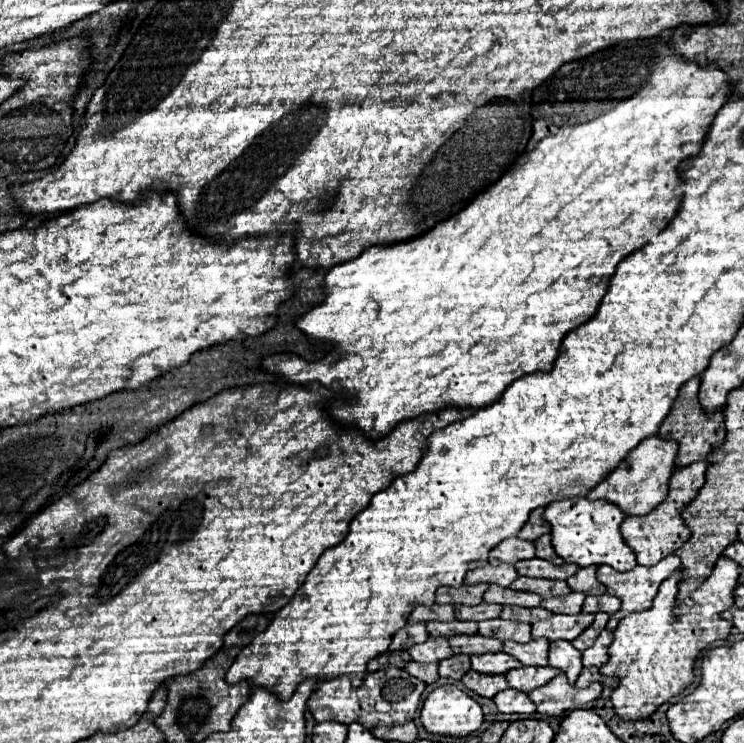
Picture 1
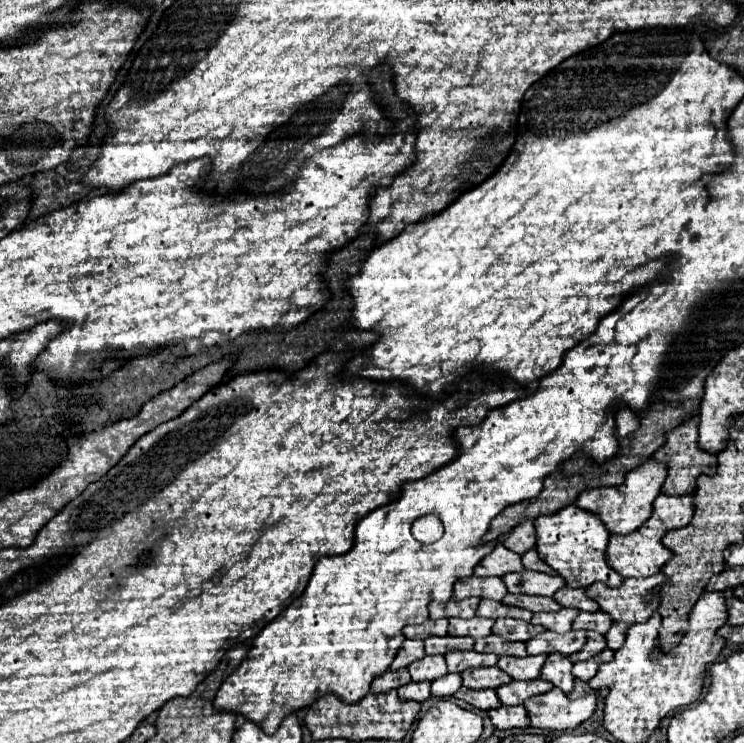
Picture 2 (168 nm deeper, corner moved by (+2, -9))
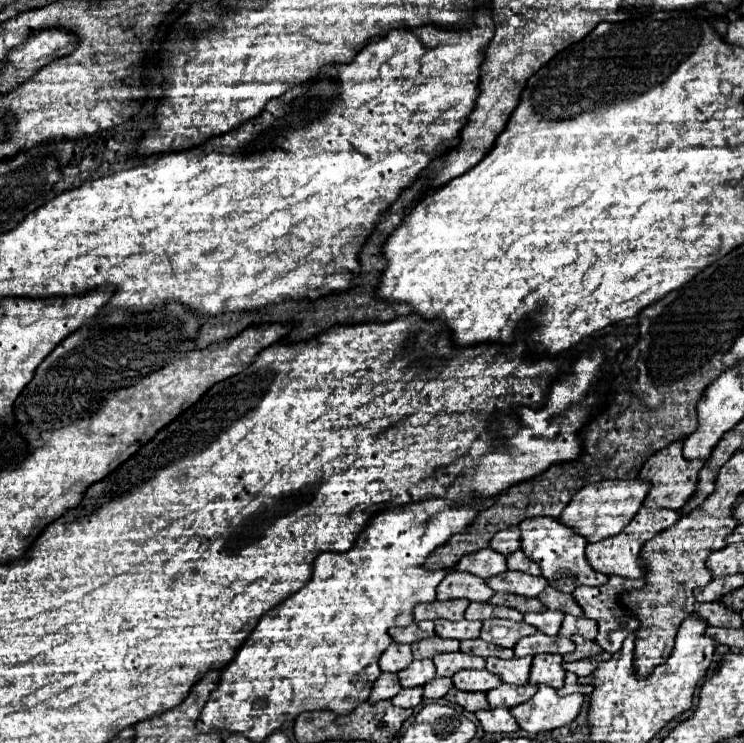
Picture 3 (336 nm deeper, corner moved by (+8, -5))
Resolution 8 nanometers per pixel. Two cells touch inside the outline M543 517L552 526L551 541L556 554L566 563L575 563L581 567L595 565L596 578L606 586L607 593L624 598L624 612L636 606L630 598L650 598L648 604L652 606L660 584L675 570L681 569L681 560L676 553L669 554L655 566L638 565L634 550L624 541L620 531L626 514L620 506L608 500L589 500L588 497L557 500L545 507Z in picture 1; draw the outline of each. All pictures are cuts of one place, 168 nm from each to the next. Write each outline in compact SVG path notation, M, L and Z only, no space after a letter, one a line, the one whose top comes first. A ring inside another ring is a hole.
M588 497L568 498L551 502L545 507L543 517L552 526L552 547L564 562L581 567L608 565L618 572L632 570L638 565L634 550L624 541L620 531L626 514L617 504L608 500L589 500Z
M676 553L669 554L667 558L660 560L655 566L637 565L632 570L618 572L608 565L597 567L596 578L604 586L607 593L616 598L624 598L624 612L628 612L634 600L630 598L650 598L650 606L658 593L660 584L664 583L666 578L681 569L681 560Z

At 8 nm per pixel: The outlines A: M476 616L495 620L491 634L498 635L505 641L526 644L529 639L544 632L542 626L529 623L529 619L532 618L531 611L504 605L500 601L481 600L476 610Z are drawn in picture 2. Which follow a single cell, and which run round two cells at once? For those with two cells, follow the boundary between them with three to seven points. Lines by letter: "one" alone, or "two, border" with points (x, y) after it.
A: two, border (494, 619), (511, 617), (528, 622)

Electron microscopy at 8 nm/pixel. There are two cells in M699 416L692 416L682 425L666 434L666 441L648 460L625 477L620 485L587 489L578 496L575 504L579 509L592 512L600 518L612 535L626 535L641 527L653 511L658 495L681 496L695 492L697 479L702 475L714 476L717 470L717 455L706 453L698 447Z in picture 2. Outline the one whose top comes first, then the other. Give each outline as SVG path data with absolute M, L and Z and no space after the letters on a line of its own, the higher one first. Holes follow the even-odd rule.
M692 416L682 425L666 434L666 441L660 449L656 450L653 458L658 463L663 463L667 469L667 476L661 488L661 494L668 496L681 496L695 492L697 479L702 475L714 476L717 470L717 455L706 453L698 447L699 416Z
M651 458L645 465L630 471L622 484L587 489L578 496L575 504L579 509L592 512L593 515L600 518L610 534L626 535L641 527L651 517L654 500L661 494L666 476L665 465Z

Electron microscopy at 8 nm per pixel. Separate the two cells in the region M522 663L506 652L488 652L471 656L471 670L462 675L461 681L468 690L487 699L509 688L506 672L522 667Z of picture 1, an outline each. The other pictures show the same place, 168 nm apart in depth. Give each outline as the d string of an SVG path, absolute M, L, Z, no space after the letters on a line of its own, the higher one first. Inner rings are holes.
M488 652L471 656L471 669L480 674L498 675L522 667L522 663L506 652Z
M471 669L462 675L461 681L468 690L487 699L493 698L497 692L509 688L504 674L487 675Z

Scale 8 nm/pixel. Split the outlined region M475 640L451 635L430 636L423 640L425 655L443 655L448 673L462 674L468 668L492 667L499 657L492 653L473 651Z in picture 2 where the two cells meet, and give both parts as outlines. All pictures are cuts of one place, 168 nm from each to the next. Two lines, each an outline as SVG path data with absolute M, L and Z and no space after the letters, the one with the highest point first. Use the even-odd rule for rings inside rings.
M451 635L430 636L423 640L425 655L445 655L448 651L471 651L475 640L469 637Z
M448 651L444 655L448 673L462 674L468 668L492 667L497 665L499 657L492 653L478 653L477 651Z

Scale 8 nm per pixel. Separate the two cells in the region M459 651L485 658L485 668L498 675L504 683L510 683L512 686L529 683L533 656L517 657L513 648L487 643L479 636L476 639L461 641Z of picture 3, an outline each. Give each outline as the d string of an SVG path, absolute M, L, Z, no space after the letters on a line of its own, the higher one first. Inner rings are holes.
M478 638L466 639L461 641L459 651L464 654L476 655L483 658L499 657L500 659L510 660L515 656L513 648L497 646Z
M514 656L510 660L500 659L499 657L488 657L485 660L485 668L493 674L498 675L504 683L510 683L512 686L529 683L533 656Z

